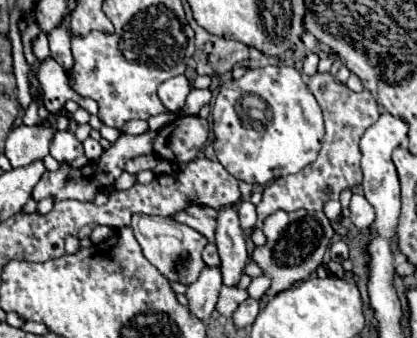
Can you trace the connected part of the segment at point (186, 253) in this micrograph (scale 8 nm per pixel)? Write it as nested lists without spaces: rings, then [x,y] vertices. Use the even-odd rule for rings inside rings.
[[[134,215],[132,223],[130,223],[136,241],[140,243],[144,257],[168,279],[168,281],[178,281],[184,285],[190,285],[196,281],[198,273],[206,267],[200,253],[206,247],[208,239],[204,235],[200,235],[198,231],[194,231],[192,227],[186,227],[178,221],[174,221],[172,217],[158,217],[158,215]],[[154,223],[154,227],[150,229],[148,225]]]

